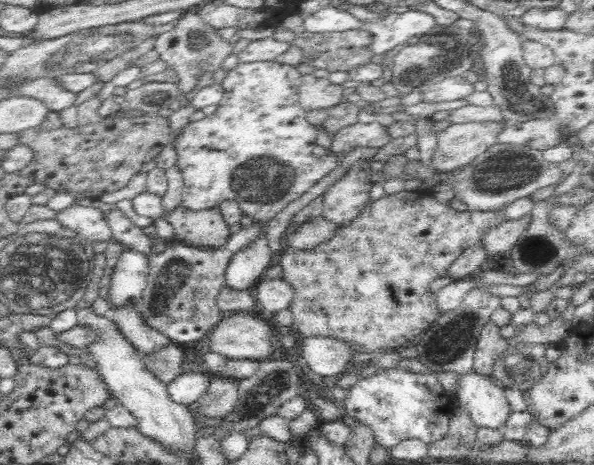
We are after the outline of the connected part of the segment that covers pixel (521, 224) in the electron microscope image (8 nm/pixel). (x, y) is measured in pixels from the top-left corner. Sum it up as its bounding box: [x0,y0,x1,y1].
[481,214,531,256]

